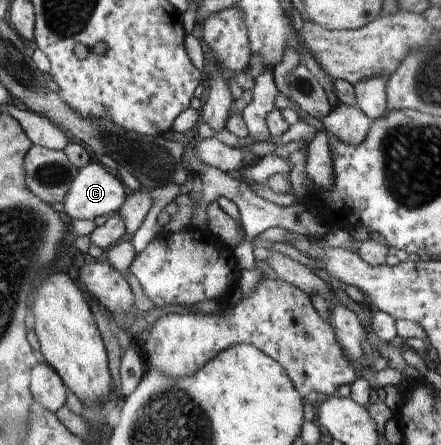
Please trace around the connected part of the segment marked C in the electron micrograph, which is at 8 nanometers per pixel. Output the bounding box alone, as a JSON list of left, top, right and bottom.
[63,163,127,221]

